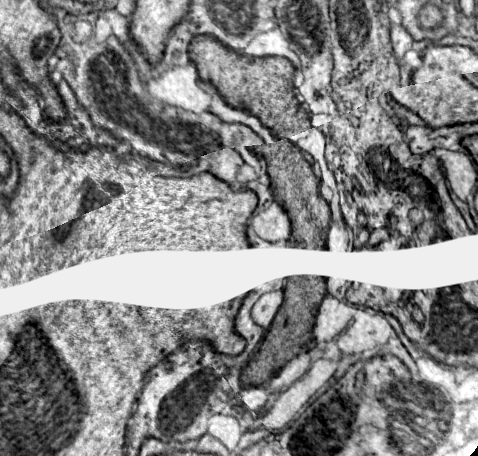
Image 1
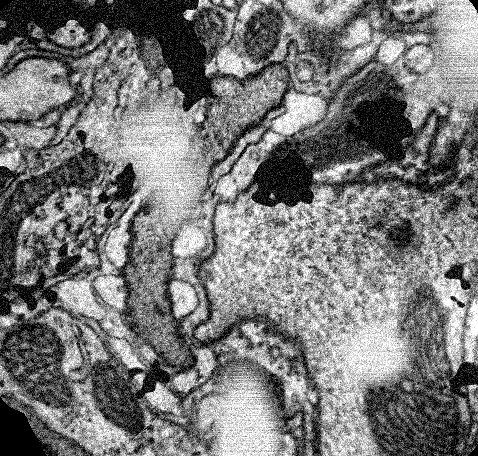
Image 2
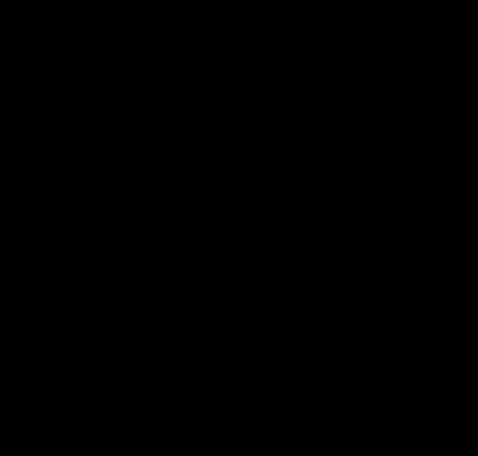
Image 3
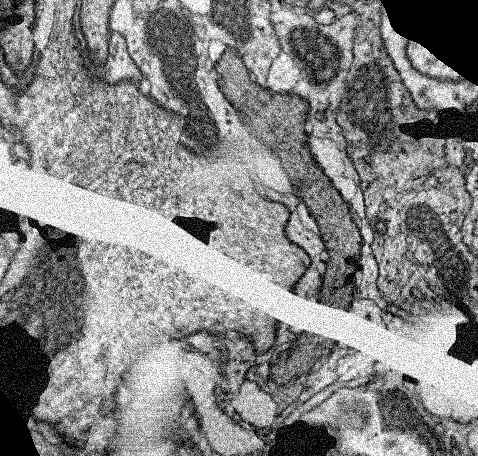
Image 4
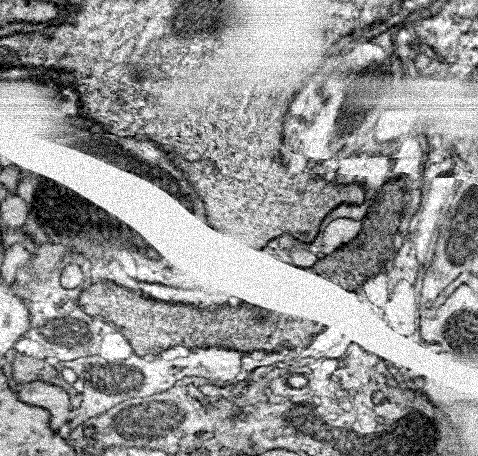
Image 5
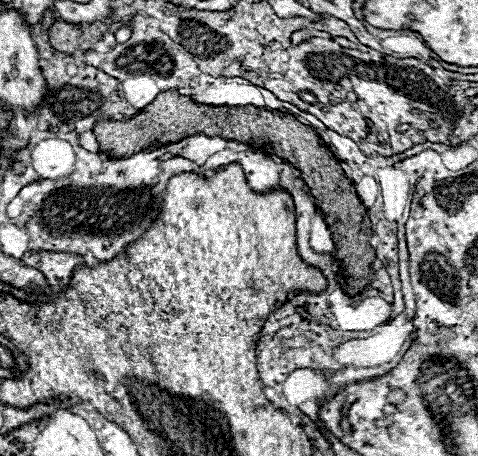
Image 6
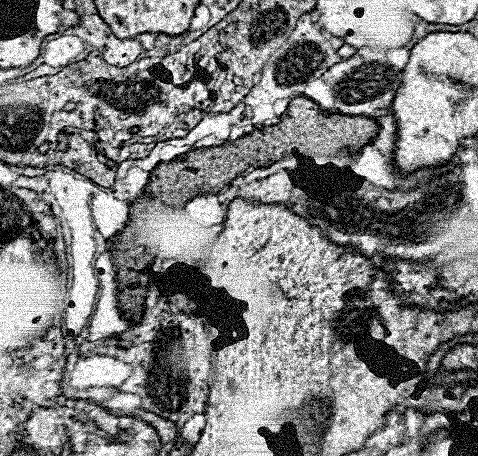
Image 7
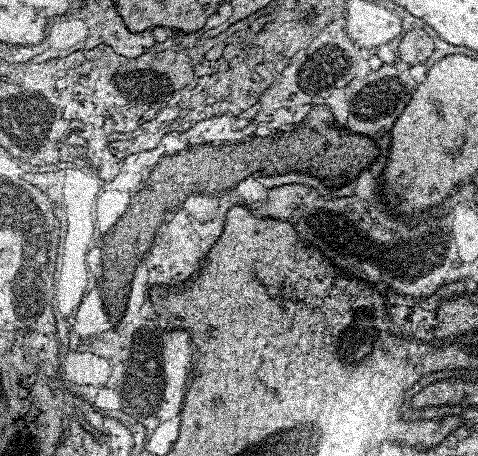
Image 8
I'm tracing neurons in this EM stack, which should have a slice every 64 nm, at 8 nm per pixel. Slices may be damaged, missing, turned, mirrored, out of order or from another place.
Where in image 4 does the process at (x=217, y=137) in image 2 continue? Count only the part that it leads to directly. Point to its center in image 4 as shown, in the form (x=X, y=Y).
(x=276, y=122)

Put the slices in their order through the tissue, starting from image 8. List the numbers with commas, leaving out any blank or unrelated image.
8, 7, 1, 2, 5, 6, 4

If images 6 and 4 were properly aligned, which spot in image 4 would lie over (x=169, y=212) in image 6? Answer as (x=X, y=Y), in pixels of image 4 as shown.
(x=217, y=173)

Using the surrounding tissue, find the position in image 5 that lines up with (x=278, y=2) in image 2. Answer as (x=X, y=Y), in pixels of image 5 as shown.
(x=32, y=334)

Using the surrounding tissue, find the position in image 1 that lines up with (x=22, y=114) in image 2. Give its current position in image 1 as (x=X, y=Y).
(x=443, y=113)

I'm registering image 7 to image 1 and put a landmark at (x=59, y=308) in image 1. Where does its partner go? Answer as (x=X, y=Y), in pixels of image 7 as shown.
(x=319, y=360)

